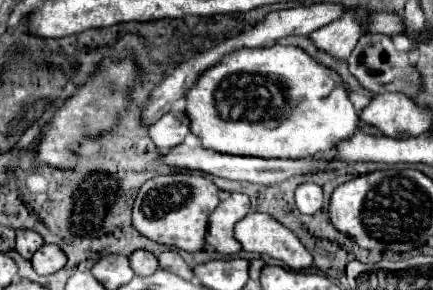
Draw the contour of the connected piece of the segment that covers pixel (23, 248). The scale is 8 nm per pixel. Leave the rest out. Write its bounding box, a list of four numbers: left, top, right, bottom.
[16,230,44,260]

